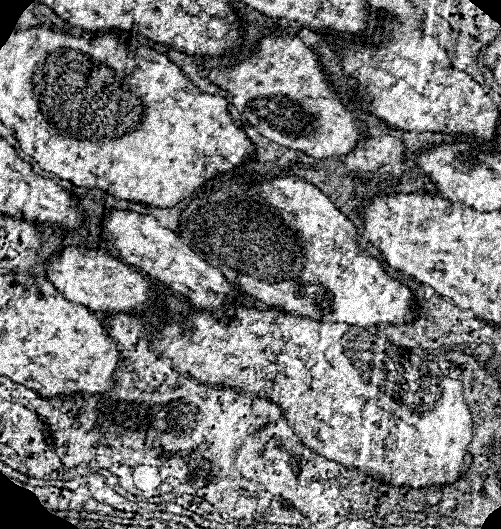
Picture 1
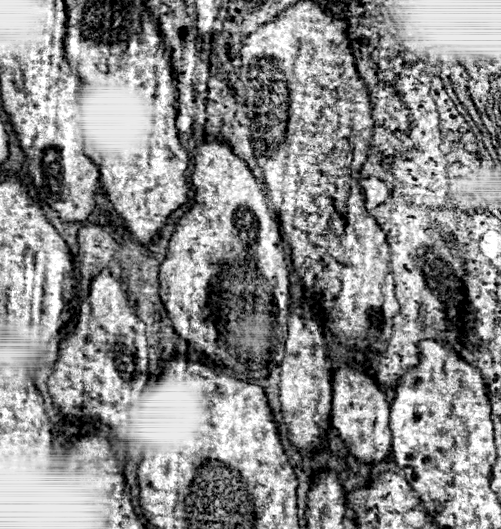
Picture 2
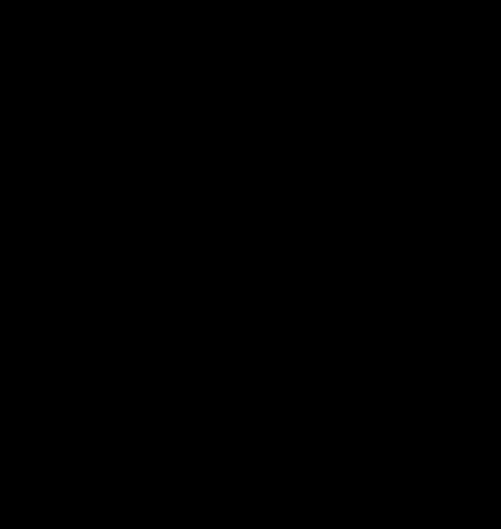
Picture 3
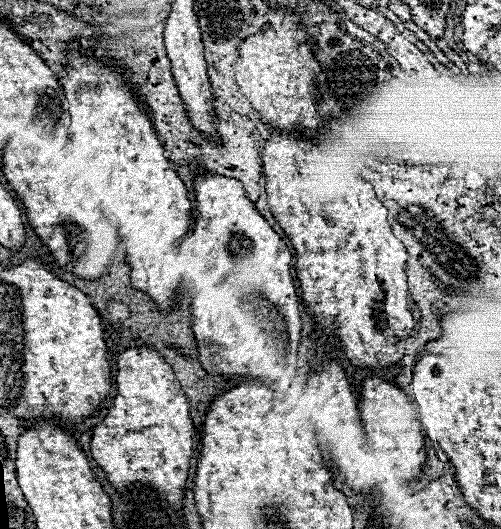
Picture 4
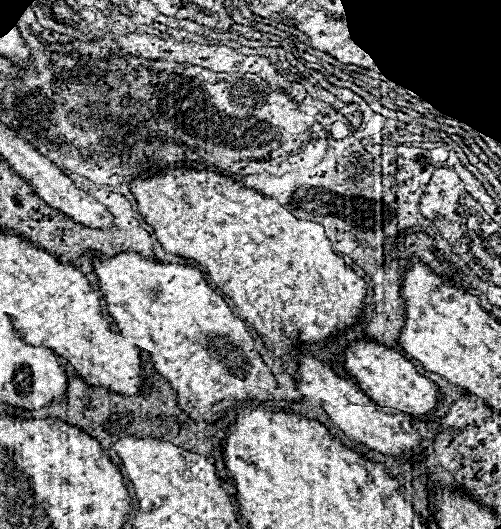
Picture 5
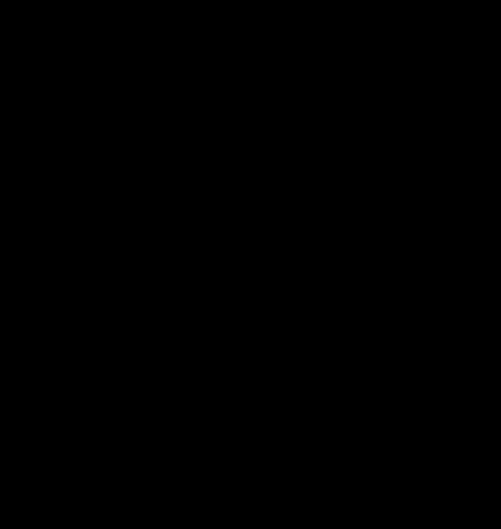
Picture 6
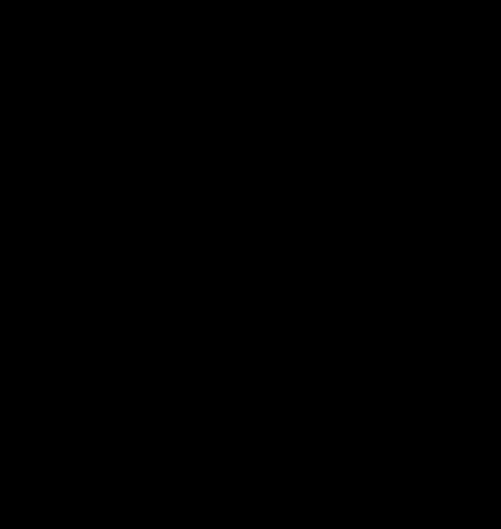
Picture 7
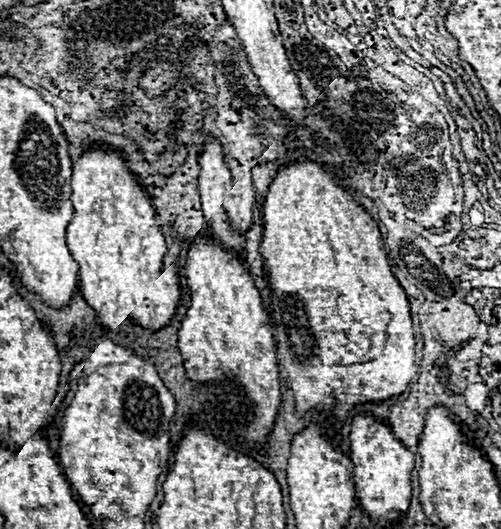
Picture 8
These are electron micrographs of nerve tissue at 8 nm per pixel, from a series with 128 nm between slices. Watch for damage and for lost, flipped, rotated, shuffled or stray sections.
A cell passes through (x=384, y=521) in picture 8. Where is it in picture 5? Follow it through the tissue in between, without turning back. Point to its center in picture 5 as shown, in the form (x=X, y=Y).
(x=389, y=379)

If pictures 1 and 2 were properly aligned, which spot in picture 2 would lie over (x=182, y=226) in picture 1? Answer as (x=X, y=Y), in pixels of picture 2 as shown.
(x=269, y=359)

